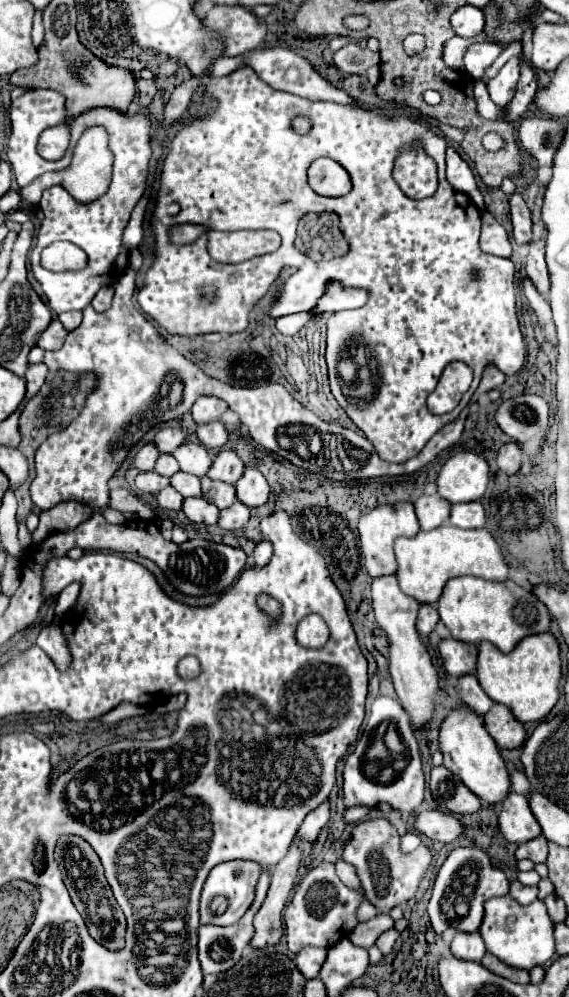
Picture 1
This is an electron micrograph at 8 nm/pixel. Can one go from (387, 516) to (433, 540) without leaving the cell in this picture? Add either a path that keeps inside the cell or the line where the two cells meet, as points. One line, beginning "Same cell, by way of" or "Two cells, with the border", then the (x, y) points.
Two cells, with the border (396, 575), (398, 564), (394, 553), (395, 540), (397, 538), (400, 538), (401, 536), (416, 536), (420, 531)

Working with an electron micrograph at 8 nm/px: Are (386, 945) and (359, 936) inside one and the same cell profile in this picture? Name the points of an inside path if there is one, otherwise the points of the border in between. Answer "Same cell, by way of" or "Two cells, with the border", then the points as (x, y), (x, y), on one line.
Two cells, with the border (375, 945), (377, 938), (379, 938), (379, 936), (381, 936), (383, 932), (386, 932), (387, 930), (394, 928)

